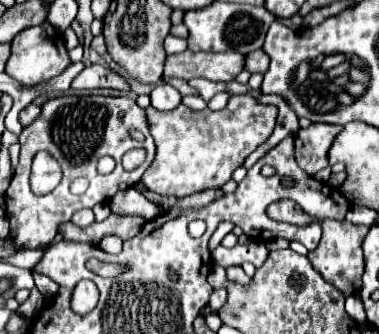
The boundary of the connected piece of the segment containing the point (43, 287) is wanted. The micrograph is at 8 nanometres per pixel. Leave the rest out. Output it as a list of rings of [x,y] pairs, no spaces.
[[[34,273],[34,283],[36,283],[36,289],[44,295],[44,297],[52,297],[58,293],[58,285],[46,277],[46,275],[40,275],[40,273]]]

